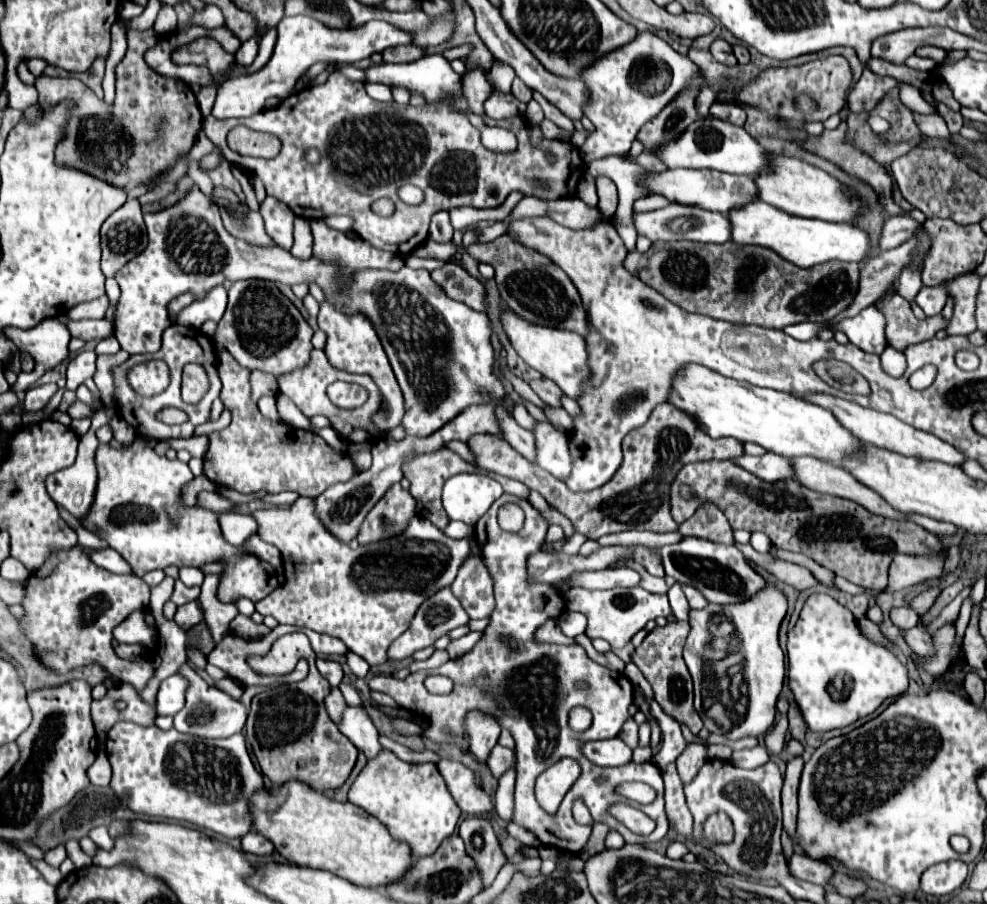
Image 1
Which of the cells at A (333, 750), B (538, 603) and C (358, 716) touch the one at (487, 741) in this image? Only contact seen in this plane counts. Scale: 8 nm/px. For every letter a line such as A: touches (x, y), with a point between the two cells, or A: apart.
A: apart
B: touches (482, 713)
C: apart

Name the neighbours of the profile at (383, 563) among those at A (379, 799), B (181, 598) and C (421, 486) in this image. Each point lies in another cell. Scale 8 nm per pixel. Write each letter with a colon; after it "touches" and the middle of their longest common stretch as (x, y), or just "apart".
A: apart
B: apart
C: touches (430, 521)

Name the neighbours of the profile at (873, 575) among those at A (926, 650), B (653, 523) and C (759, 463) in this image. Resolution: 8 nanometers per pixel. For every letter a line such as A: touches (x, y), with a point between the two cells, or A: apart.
A: apart
B: touches (675, 477)
C: touches (757, 477)

